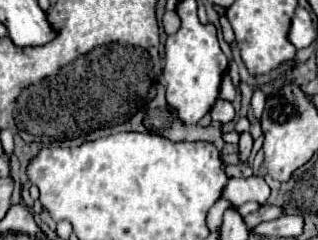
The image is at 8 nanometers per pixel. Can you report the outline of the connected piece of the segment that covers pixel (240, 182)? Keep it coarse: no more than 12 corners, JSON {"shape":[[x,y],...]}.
{"shape":[[260,177],[230,179],[222,197],[236,205],[266,203],[270,187]]}

